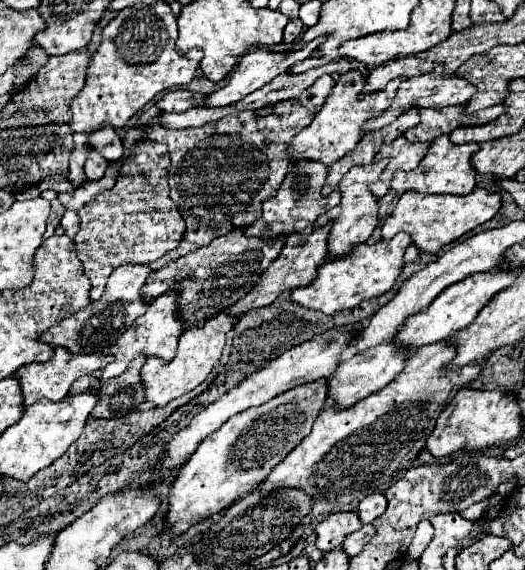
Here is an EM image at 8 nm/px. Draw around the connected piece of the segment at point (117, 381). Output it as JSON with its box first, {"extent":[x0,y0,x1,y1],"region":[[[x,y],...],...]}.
{"extent":[70,357,146,419],"region":[[[136,357],[122,375],[106,383],[100,383],[92,375],[84,375],[76,379],[76,383],[72,383],[70,395],[78,395],[82,391],[96,393],[98,403],[92,409],[94,419],[114,419],[116,415],[136,411],[144,399],[144,387],[140,385],[140,367],[144,365],[144,361],[146,357]]]}

